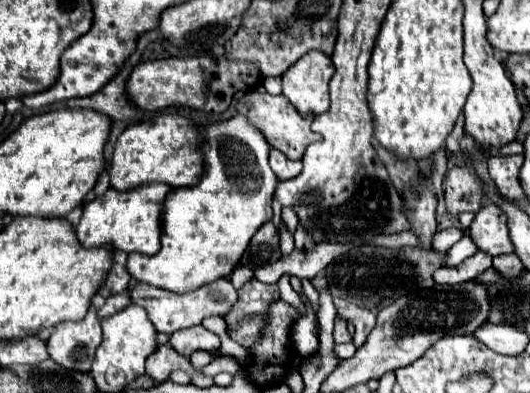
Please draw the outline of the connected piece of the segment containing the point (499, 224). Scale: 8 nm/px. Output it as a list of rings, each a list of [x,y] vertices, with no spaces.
[[[493,203],[481,205],[481,209],[475,213],[475,219],[469,227],[469,235],[481,251],[493,257],[513,251],[513,243],[507,233],[505,215]]]

